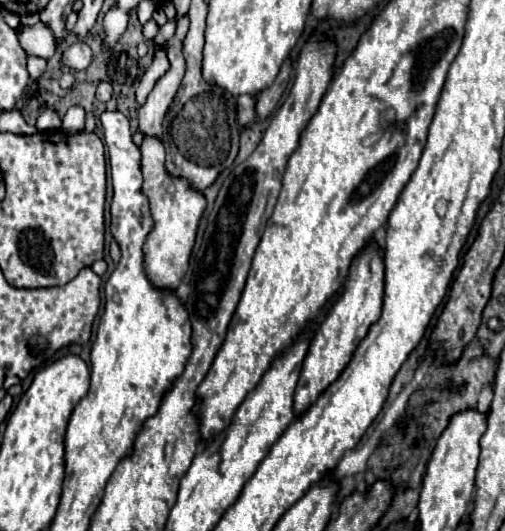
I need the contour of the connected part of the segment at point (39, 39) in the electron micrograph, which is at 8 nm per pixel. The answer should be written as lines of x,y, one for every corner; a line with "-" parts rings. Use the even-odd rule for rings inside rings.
37,22
31,28
23,28
19,26
17,36
21,40
23,50
29,56
41,56
41,58
51,58
55,54
55,40
53,40
53,32
49,32
49,28
45,28
45,24

